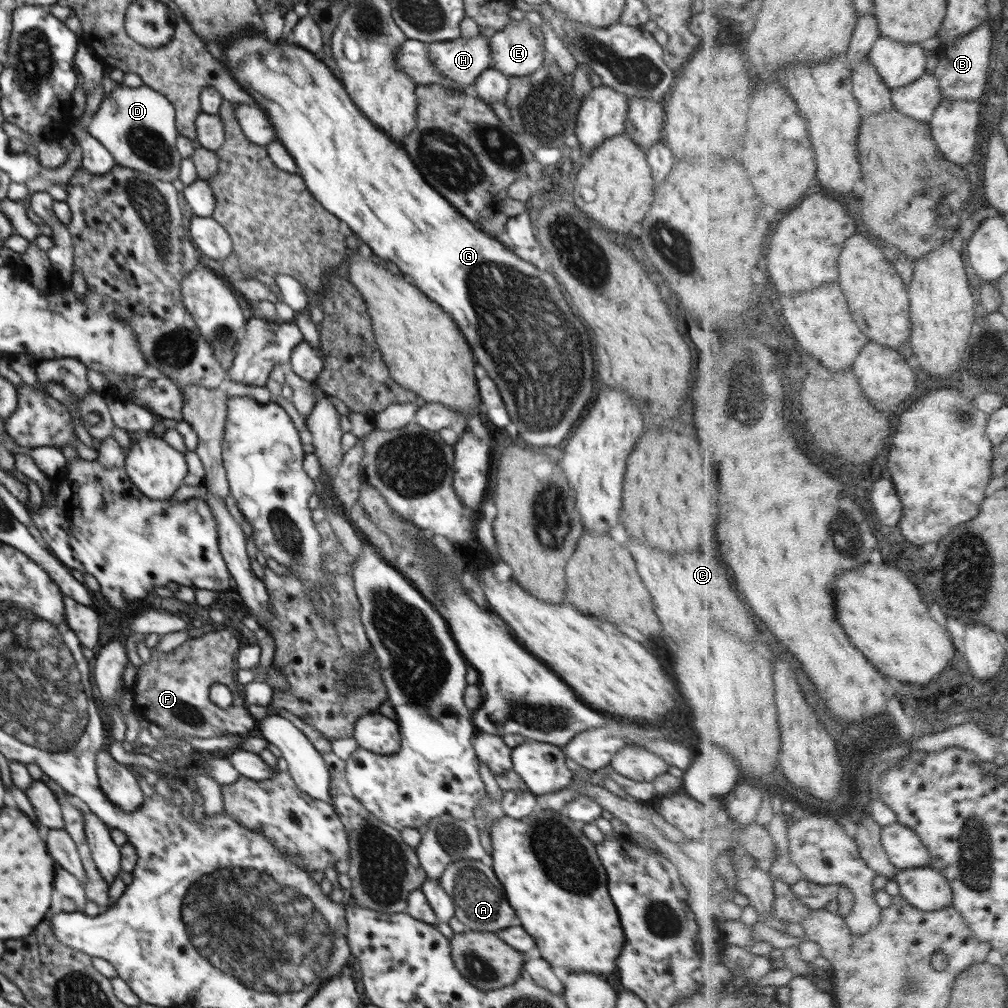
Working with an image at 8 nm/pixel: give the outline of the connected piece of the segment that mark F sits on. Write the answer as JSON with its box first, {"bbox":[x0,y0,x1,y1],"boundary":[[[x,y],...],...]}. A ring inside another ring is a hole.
{"bbox":[133,631,256,738],"boundary":[[[229,631],[206,633],[197,638],[188,638],[184,644],[170,652],[160,652],[155,647],[151,649],[152,655],[148,663],[144,663],[139,673],[136,674],[133,687],[134,704],[133,712],[143,716],[152,723],[154,730],[159,727],[171,730],[175,735],[190,735],[198,738],[214,738],[214,736],[224,736],[228,734],[246,735],[247,732],[256,726],[256,719],[250,715],[245,706],[246,700],[242,698],[242,688],[236,686],[234,682],[232,668],[234,662],[232,657],[236,656],[240,648],[238,638]],[[222,683],[228,686],[233,692],[233,703],[228,708],[220,708],[210,700],[210,690],[214,684]]]}

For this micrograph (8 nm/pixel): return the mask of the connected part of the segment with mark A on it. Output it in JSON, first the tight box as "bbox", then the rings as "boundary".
{"bbox":[439,859,516,932],"boundary":[[[460,859],[451,862],[442,873],[439,885],[452,898],[456,906],[455,917],[463,922],[470,931],[495,932],[508,928],[512,918],[516,916],[515,910],[510,906],[505,897],[505,890],[499,880],[490,882],[484,872],[478,870],[468,862]]]}

